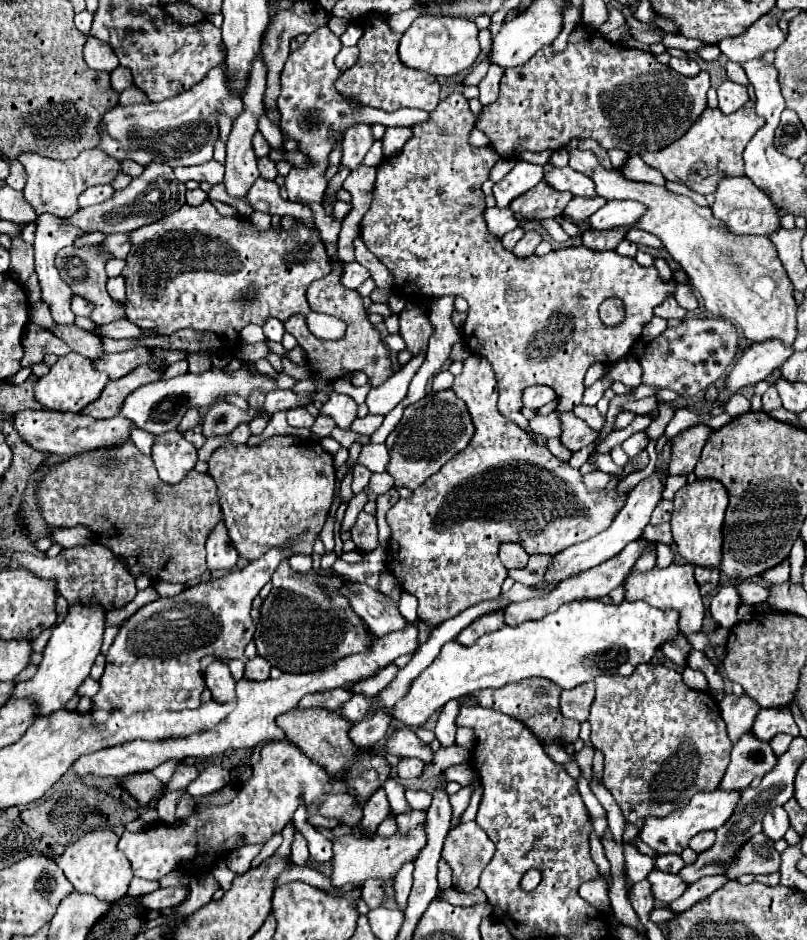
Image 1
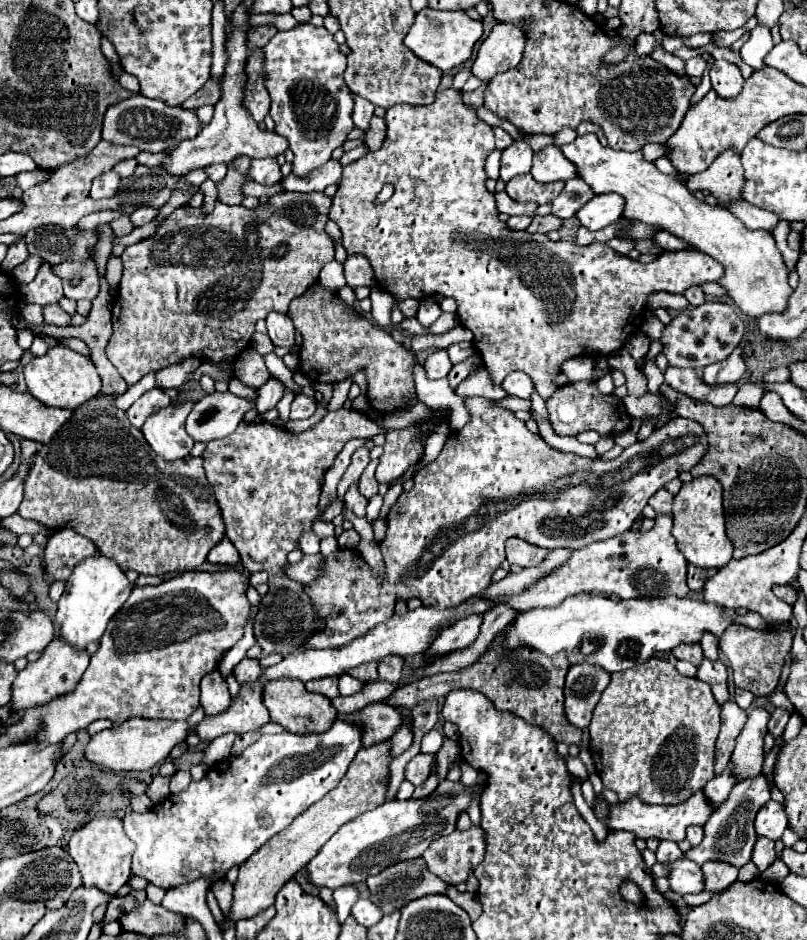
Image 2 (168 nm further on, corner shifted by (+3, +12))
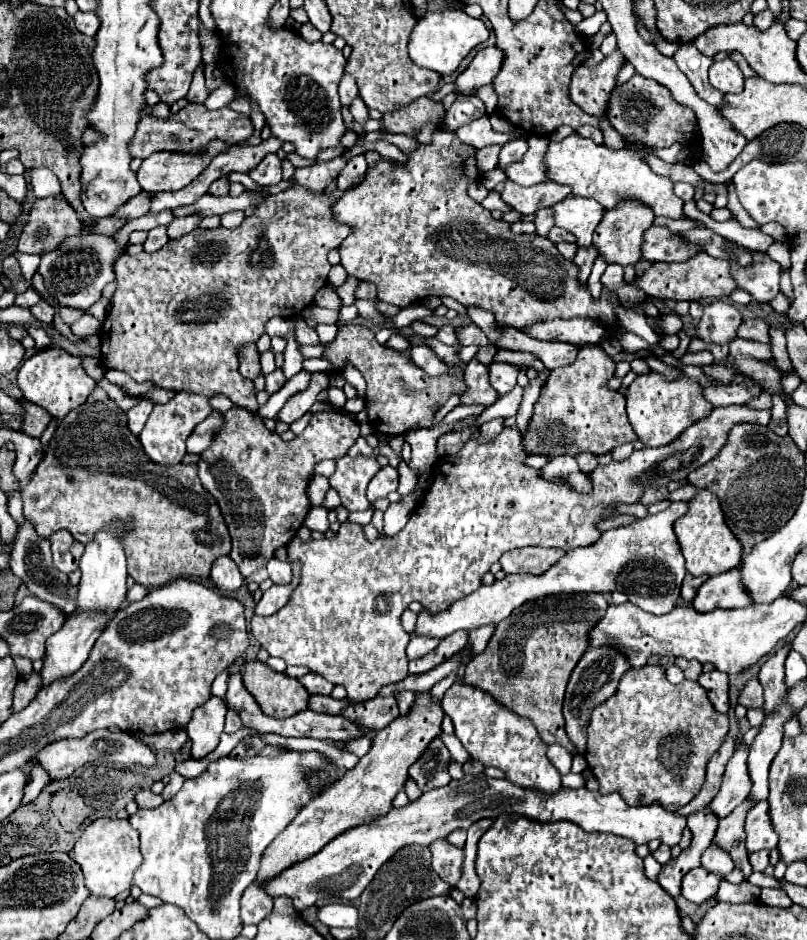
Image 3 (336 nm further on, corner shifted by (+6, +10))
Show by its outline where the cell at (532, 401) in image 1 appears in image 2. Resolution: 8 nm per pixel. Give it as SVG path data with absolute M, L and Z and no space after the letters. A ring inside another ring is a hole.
M510 372L510 374L504 378L502 388L504 388L510 396L516 396L516 398L530 398L532 392L534 392L532 380L530 380L524 372Z

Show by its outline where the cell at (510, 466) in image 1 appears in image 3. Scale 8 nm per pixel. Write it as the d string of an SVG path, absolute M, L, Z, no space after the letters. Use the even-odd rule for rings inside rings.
M725 406L713 408L713 412L681 432L671 444L659 448L641 448L629 458L605 466L597 466L587 478L593 490L581 494L569 484L551 482L541 478L537 468L525 464L529 454L523 448L523 434L517 426L505 426L503 432L493 442L481 442L481 432L475 430L473 436L463 444L455 456L441 456L433 466L433 482L425 490L421 502L417 504L407 526L397 536L385 536L375 542L364 538L362 525L345 522L341 524L337 538L333 540L311 540L301 542L293 538L287 552L291 560L301 560L301 582L293 590L289 602L273 616L253 616L251 632L261 642L261 646L271 654L283 658L287 664L307 666L309 670L321 674L333 684L341 684L347 690L351 702L365 702L377 696L377 690L389 682L399 682L408 676L409 659L406 648L409 642L401 626L401 612L413 602L421 602L423 608L433 610L433 614L447 610L455 600L475 592L481 586L483 574L489 572L491 564L511 550L521 546L553 546L561 550L573 550L577 546L591 546L601 538L597 524L605 520L607 512L617 512L615 504L637 504L645 486L667 486L671 480L683 480L689 472L697 470L719 454L725 444L727 432L739 422L769 424L771 410L751 410L747 406ZM681 456L681 468L673 472L657 472L659 464L665 460Z

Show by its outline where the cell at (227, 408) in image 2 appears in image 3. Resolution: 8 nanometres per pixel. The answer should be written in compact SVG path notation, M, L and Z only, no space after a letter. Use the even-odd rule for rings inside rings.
M213 410L199 426L195 426L191 436L187 438L187 452L201 454L211 444L211 440L217 436L217 432L221 430L223 422L225 422L223 412Z

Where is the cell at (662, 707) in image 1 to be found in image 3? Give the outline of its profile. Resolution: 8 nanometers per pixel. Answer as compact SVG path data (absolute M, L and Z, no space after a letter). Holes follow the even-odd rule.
M645 664L643 668L627 670L619 680L617 692L591 712L585 760L599 782L601 794L619 792L631 806L657 802L665 810L679 810L699 794L705 782L705 766L721 746L721 738L727 730L727 714L719 714L713 708L699 682L683 680L681 684L671 684L663 666Z

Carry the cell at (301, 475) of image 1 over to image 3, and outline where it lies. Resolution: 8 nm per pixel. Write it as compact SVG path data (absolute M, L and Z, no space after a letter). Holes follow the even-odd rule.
M233 406L229 412L225 412L225 426L213 438L211 446L201 454L197 466L203 488L213 494L213 498L221 508L233 544L229 556L235 560L243 577L247 578L265 567L265 562L273 558L273 552L277 548L287 546L295 538L297 530L303 526L305 516L311 508L311 502L307 498L307 486L309 480L313 478L315 466L325 458L345 456L357 438L359 438L359 424L337 412L315 412L309 426L291 442L285 442L275 432L267 430L263 422L255 418L249 410Z

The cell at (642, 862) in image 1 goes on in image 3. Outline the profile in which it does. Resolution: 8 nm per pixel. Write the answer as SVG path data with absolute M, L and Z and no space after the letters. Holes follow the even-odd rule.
M651 854L645 856L643 862L645 862L645 874L647 874L651 880L657 880L657 874L659 874L659 870L661 870L661 864L659 864Z

